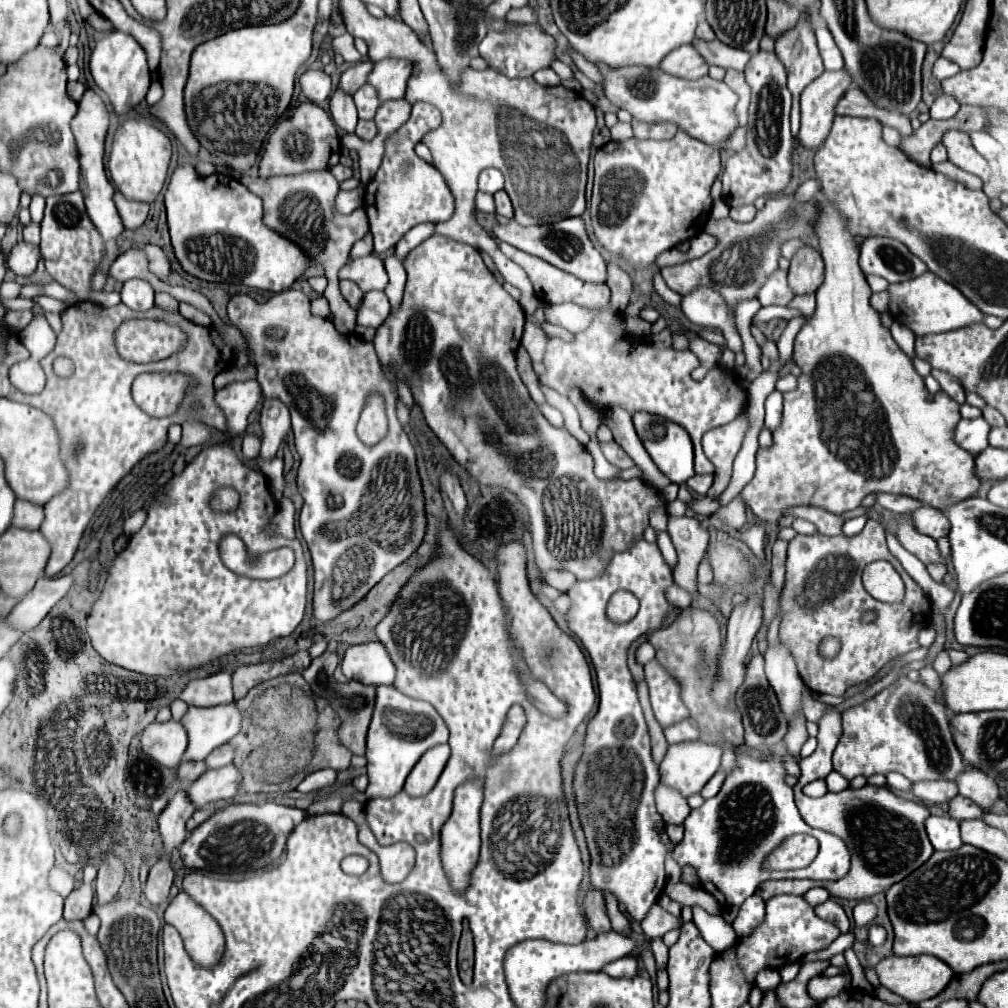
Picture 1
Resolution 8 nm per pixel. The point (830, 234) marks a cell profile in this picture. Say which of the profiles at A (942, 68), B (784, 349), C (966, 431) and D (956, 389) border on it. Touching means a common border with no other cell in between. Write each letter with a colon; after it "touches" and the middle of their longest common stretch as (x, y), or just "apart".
A: apart
B: touches (795, 337)
C: touches (958, 443)
D: touches (950, 397)

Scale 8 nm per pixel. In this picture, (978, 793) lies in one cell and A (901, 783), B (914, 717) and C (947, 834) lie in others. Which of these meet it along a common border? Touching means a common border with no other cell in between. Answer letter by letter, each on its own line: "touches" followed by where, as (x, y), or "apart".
A: apart
B: touches (961, 772)
C: apart

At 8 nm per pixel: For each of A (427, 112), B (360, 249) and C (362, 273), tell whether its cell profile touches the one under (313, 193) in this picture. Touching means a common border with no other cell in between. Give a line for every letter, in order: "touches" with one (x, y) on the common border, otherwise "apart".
A: touches (367, 217)
B: touches (353, 245)
C: touches (342, 267)

